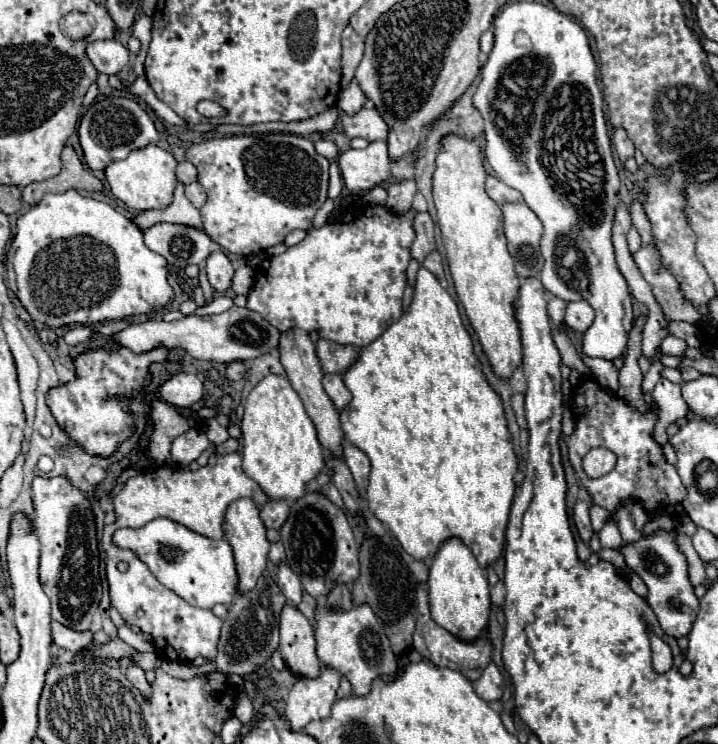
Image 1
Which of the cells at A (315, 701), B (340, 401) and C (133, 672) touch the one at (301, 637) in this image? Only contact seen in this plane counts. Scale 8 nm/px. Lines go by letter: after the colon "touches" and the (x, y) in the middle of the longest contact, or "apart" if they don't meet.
A: touches (312, 677)
B: apart
C: apart

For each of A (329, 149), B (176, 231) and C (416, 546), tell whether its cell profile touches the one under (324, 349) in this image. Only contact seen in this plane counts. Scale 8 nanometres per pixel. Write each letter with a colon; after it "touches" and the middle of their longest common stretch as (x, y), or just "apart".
A: apart
B: apart
C: touches (354, 362)

